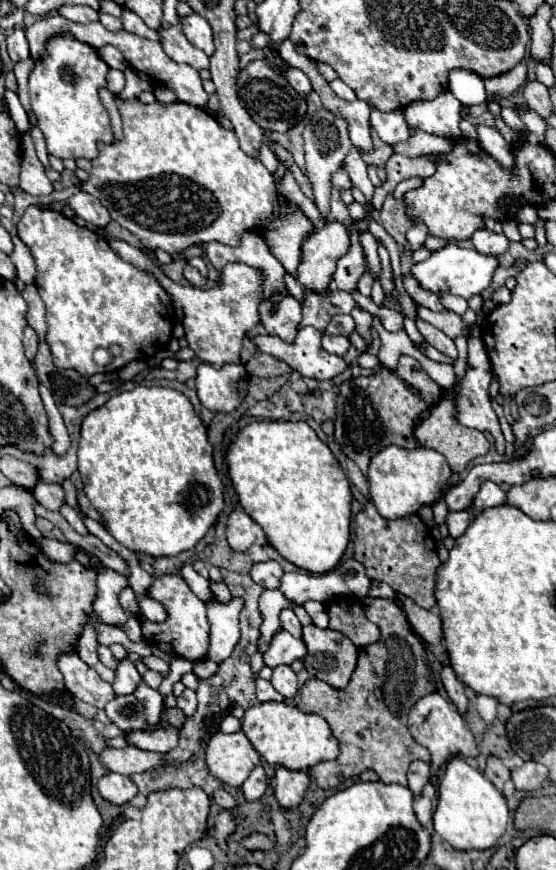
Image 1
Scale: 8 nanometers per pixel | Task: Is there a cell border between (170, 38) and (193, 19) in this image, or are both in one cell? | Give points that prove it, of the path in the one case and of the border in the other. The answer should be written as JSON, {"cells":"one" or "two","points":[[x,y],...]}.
{"cells":"two","points":[[178,24],[182,27],[189,43],[192,43],[197,49],[210,56]]}

